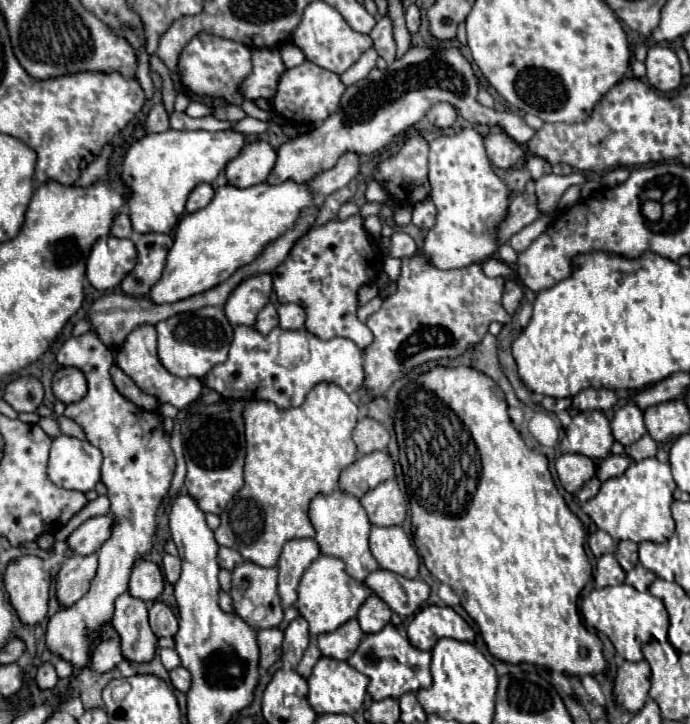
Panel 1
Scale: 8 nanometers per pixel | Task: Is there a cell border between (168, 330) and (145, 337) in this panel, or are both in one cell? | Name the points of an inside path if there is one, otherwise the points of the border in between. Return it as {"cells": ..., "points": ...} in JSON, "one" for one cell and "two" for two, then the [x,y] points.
{"cells":"two","points":[[155,326],[157,332],[157,355],[162,366],[170,374],[174,374],[174,376],[179,376],[180,378],[194,377],[204,380]]}

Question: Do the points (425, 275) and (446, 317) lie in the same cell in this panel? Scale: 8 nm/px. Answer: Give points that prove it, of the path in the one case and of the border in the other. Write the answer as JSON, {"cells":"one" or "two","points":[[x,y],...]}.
{"cells":"one","points":[[435,291],[446,310]]}

